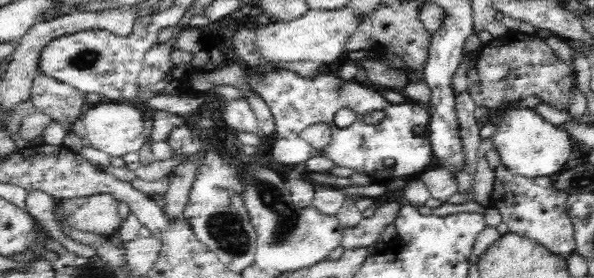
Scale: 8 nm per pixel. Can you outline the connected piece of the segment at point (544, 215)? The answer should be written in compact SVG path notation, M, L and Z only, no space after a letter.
M501 164L494 176L490 206L499 209L511 233L533 240L545 247L552 255L566 260L575 253L577 246L574 225L566 205L568 196L567 192L557 190L554 186L536 185L532 178L521 176Z

